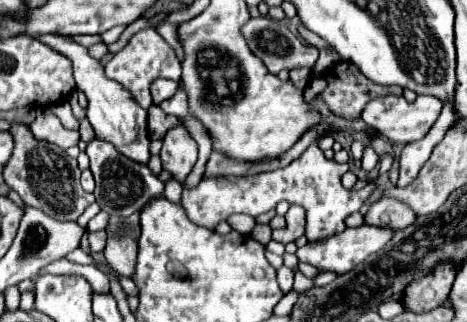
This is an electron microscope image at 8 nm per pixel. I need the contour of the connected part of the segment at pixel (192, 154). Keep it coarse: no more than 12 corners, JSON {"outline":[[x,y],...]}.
{"outline":[[183,125],[165,135],[161,161],[185,183],[197,143]]}

